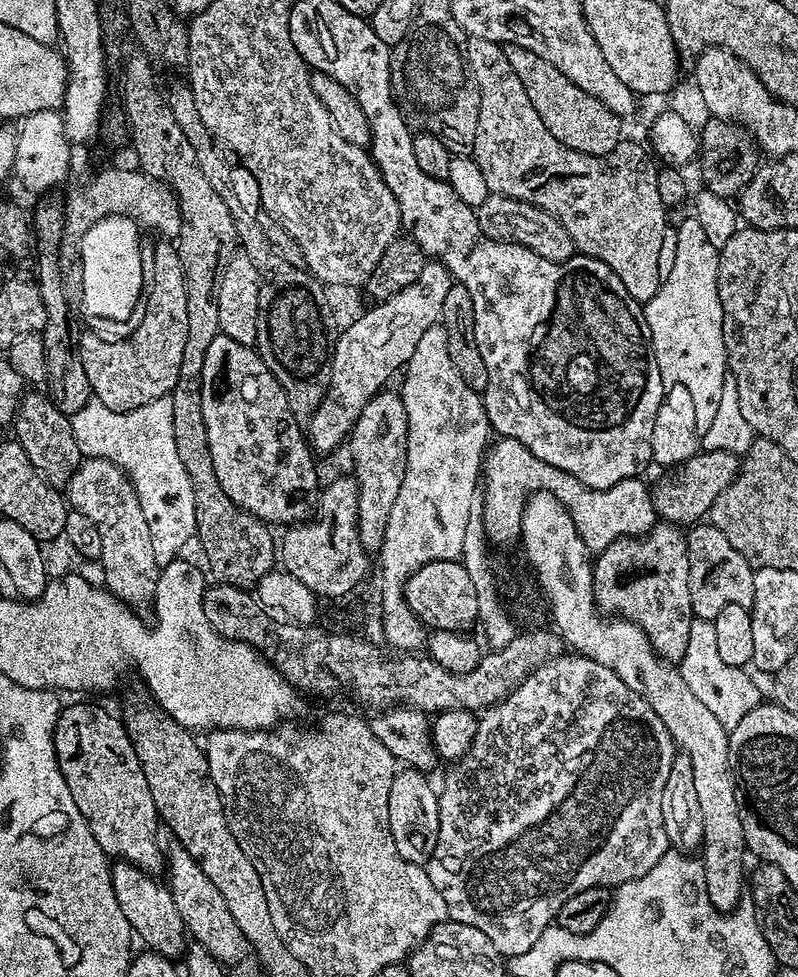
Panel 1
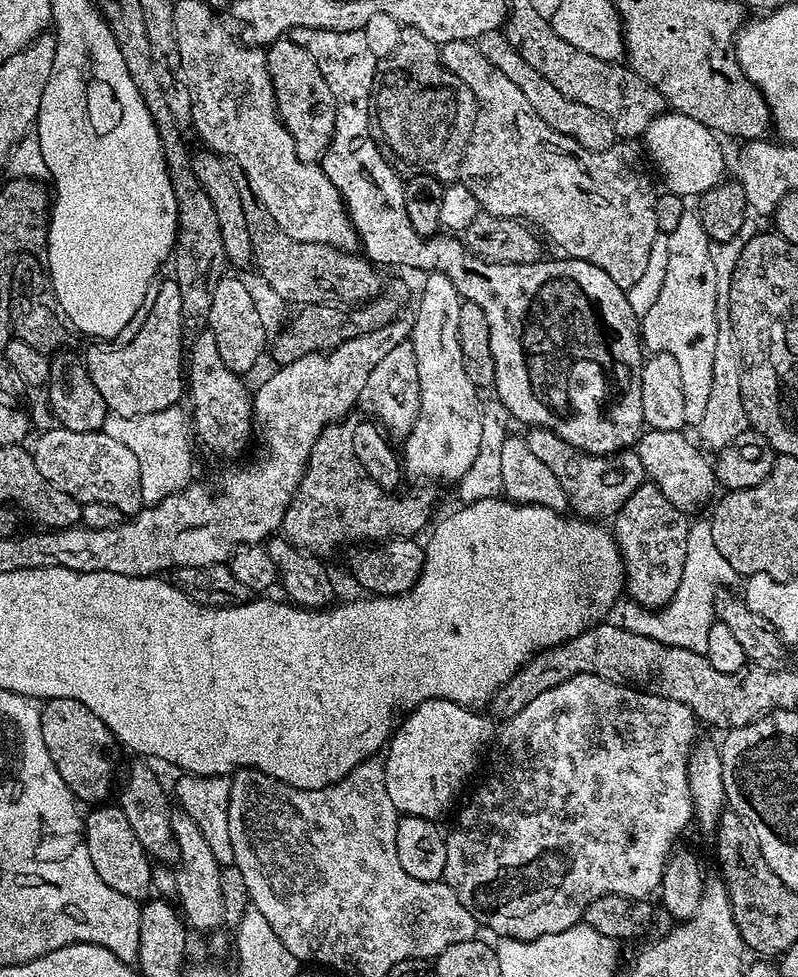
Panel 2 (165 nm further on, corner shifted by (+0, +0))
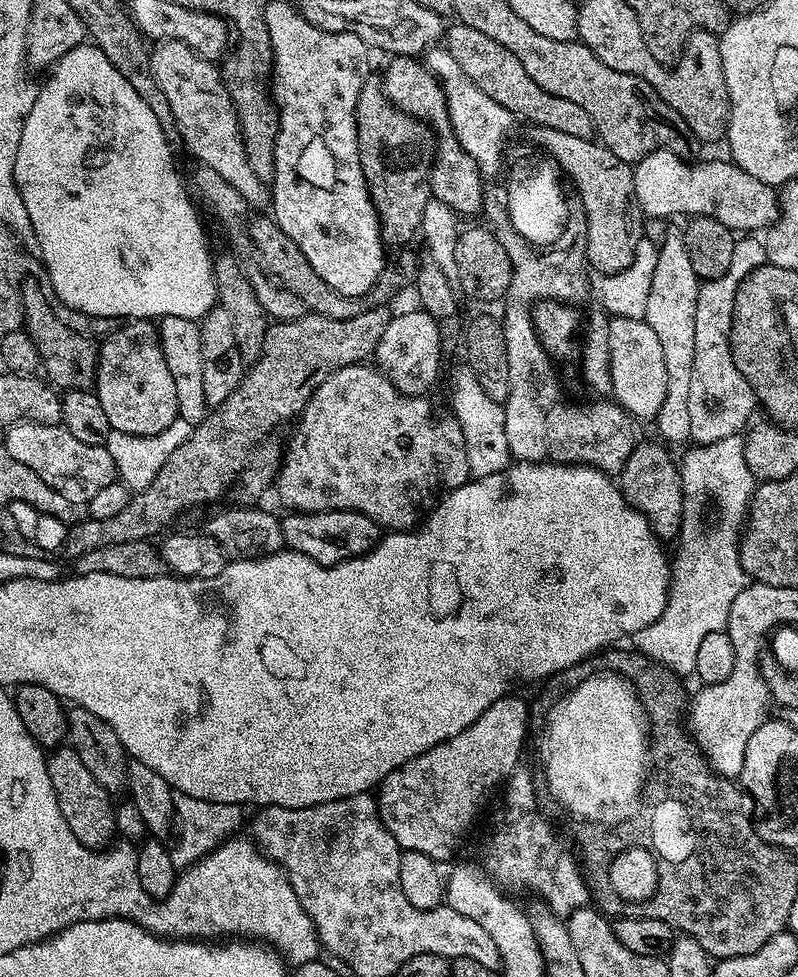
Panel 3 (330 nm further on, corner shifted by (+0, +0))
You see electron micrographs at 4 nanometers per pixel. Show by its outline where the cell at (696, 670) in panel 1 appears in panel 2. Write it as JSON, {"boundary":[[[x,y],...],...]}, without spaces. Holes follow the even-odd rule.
{"boundary":[[[693,519],[686,534],[686,562],[682,565],[682,580],[678,582],[678,590],[674,590],[674,598],[670,598],[670,602],[659,610],[644,608],[631,598],[621,599],[608,609],[607,623],[630,630],[634,634],[649,636],[663,644],[704,653],[710,626],[717,619],[716,587],[719,584],[730,583],[732,579],[737,579],[737,576],[730,562],[722,558],[718,546],[714,546],[714,530],[711,523],[707,519]]]}

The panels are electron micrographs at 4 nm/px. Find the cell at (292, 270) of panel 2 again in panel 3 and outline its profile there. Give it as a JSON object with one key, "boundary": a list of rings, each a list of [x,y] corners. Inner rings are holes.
{"boundary":[[[267,215],[264,216],[258,217],[253,224],[251,221],[246,228],[246,232],[252,235],[252,244],[256,247],[261,262],[264,263],[263,271],[269,277],[279,281],[289,292],[295,294],[304,303],[304,307],[309,313],[335,320],[367,316],[375,313],[375,308],[386,307],[399,292],[404,292],[407,288],[409,291],[415,285],[422,260],[421,257],[418,258],[414,253],[408,252],[401,258],[400,264],[385,263],[384,273],[366,294],[361,296],[338,294],[338,290],[326,286],[326,282],[322,282],[322,278],[318,278],[318,274],[314,274],[314,266],[310,266],[310,262],[306,262],[306,254],[302,254],[302,250],[298,250],[298,246],[294,242],[290,242],[290,238],[286,238],[286,234],[282,234],[276,221]]]}

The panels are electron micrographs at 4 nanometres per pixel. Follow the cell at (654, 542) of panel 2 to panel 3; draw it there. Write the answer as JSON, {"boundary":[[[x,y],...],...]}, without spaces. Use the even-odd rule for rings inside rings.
{"boundary":[[[652,440],[637,443],[630,458],[626,458],[626,466],[622,466],[618,474],[618,487],[628,505],[644,515],[652,533],[661,541],[669,542],[679,537],[680,524],[684,520],[684,483],[680,481],[677,457],[672,457],[663,448],[665,445],[660,444]]]}

